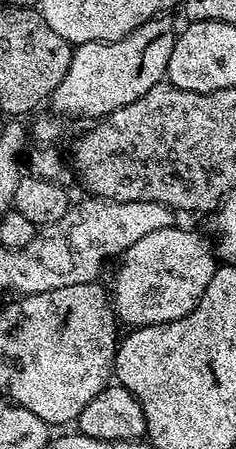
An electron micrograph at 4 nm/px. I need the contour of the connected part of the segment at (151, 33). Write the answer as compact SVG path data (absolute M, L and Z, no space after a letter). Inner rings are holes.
M156 17L112 43L78 44L72 50L69 69L65 77L61 77L61 85L57 85L50 97L50 110L59 117L80 115L83 119L98 121L125 105L133 105L137 97L145 97L149 89L164 82L176 34L177 27L167 17Z

